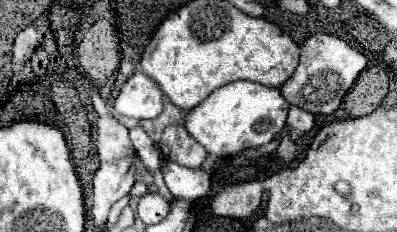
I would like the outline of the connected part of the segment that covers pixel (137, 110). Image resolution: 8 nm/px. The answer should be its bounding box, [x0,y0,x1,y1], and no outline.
[114,72,162,118]

